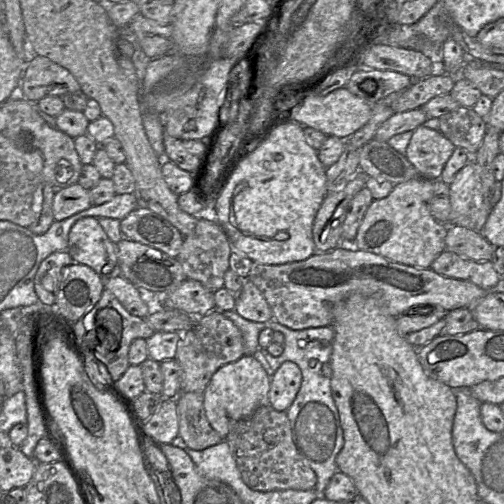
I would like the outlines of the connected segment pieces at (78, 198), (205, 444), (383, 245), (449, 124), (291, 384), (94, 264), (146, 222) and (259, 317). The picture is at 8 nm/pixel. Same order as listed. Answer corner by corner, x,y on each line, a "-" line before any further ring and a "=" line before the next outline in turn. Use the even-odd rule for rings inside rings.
78,183
61,190
56,190
53,199
53,216
55,221
65,220
90,208
89,190
=
180,393
176,398
176,411
178,436
190,449
201,451
223,441
206,418
203,393
=
419,176
395,185
387,197
373,199
356,235
359,250
373,252
408,266
430,268
445,250
448,231
446,224
436,220
429,211
433,194
434,180
=
459,106
455,110
439,117
439,131
456,147
464,148
470,155
479,149
487,130
485,118
479,116
472,107
=
286,361
274,372
268,393
269,405
277,411
286,412
293,403
302,383
298,365
=
82,218
72,226
67,252
74,263
90,267
103,280
117,273
116,244
110,241
97,218
=
143,207
129,213
120,221
123,238
162,251
176,258
184,237
168,220
=
245,280
241,291
235,297
235,311
241,317
262,323
273,320
271,307
261,291
250,280

